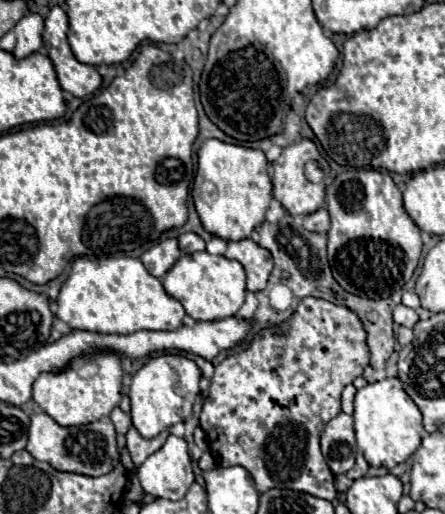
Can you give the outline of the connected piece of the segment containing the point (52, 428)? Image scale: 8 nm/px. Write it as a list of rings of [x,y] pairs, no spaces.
[[[46,413],[32,415],[26,451],[30,451],[32,457],[36,457],[38,461],[50,463],[56,471],[78,473],[88,477],[106,475],[120,463],[116,449],[116,431],[112,423],[94,421],[80,427],[62,427]]]

